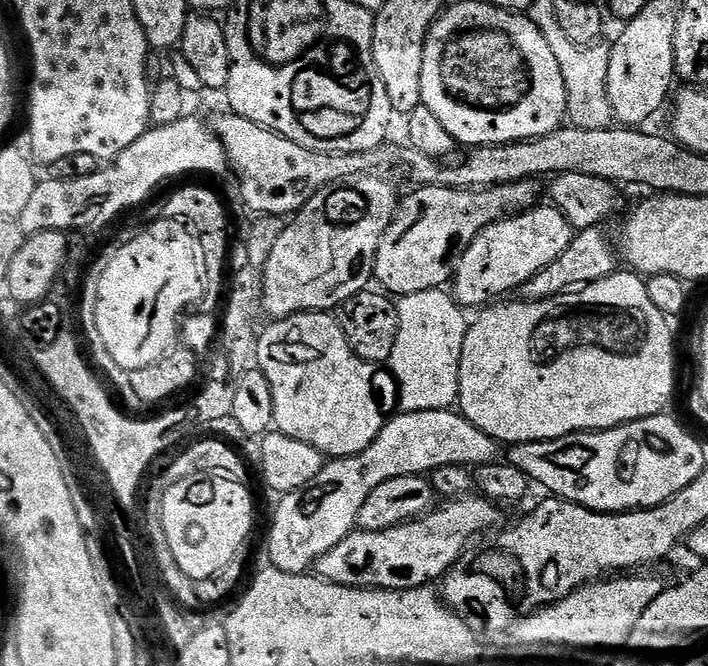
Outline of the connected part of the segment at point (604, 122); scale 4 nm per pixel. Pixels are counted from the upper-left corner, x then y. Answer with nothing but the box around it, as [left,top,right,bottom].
[542,28,614,130]

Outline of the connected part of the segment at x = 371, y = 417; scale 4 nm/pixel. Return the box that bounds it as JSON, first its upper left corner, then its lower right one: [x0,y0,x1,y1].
[254,310,386,458]

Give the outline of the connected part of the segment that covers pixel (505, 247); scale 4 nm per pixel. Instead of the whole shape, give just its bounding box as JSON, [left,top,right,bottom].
[454,206,574,306]

